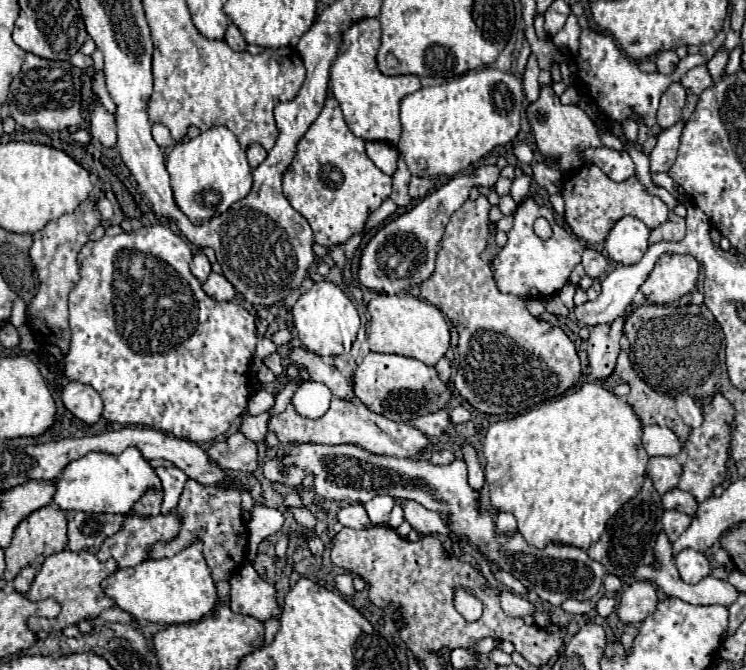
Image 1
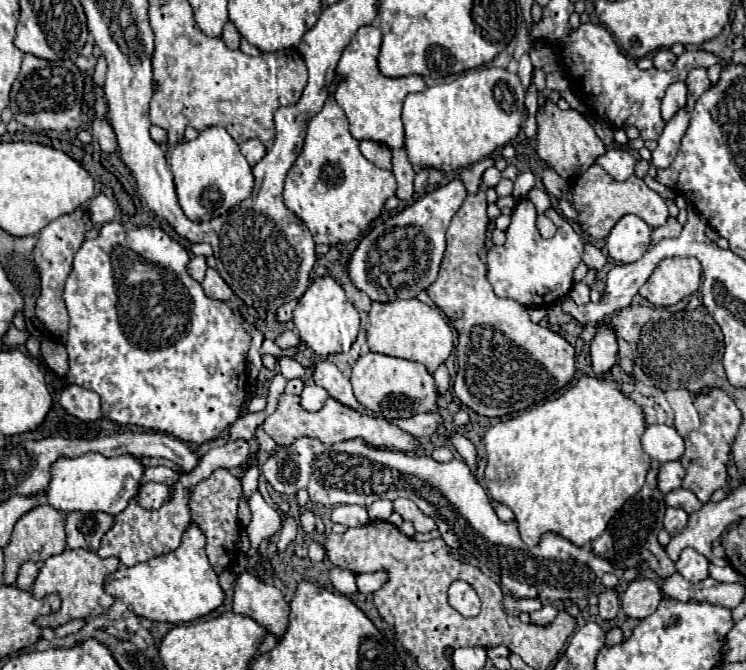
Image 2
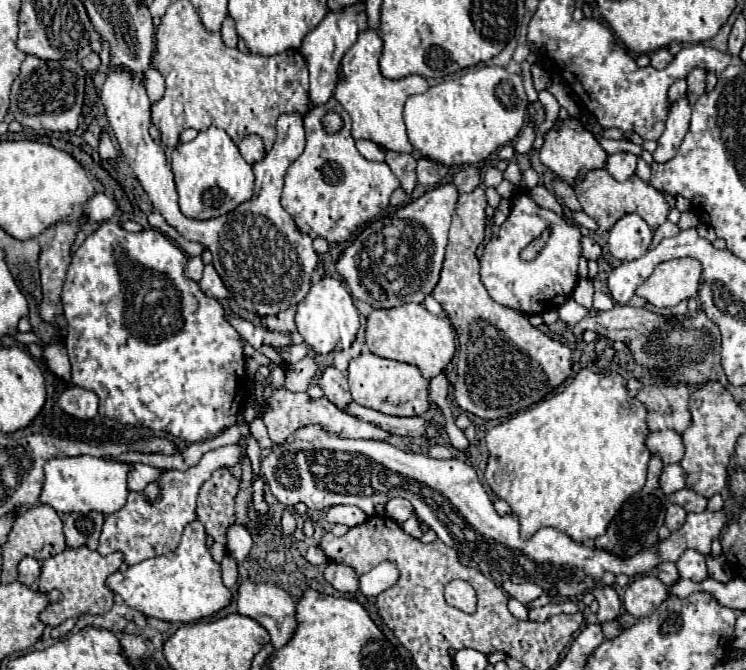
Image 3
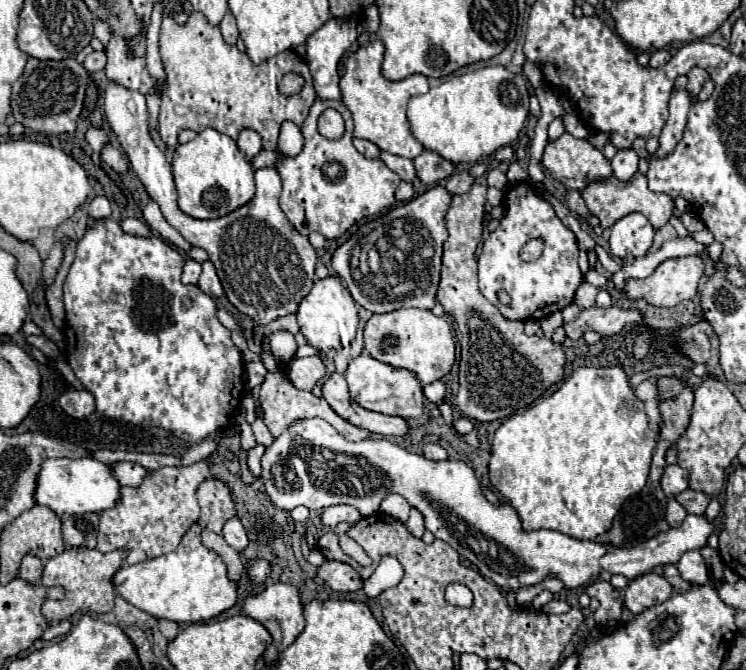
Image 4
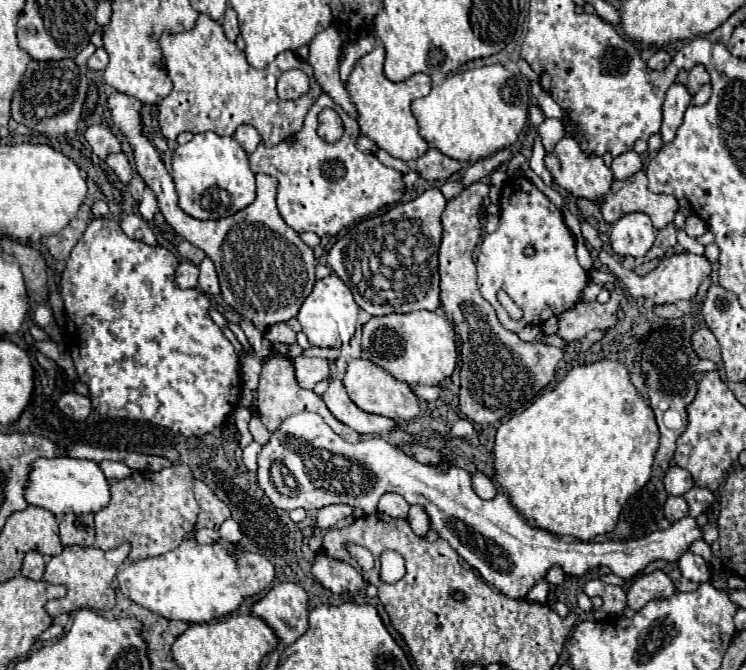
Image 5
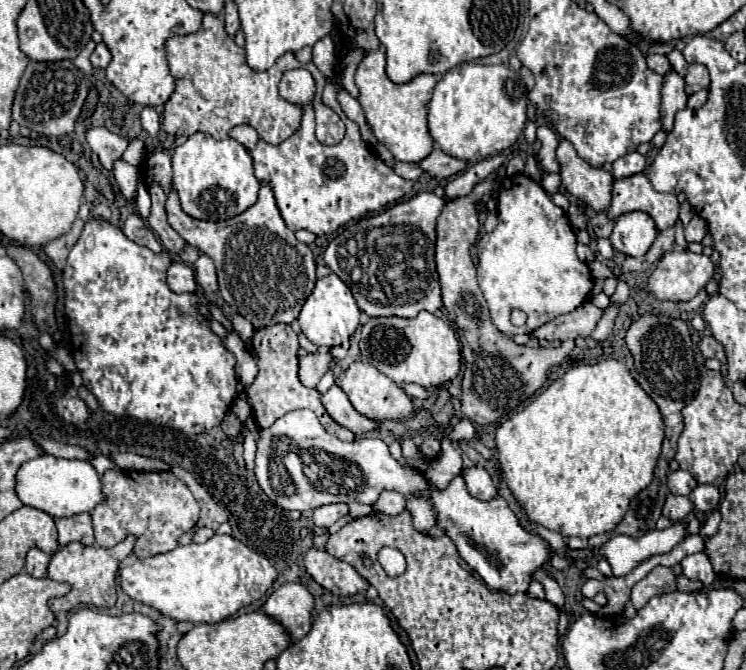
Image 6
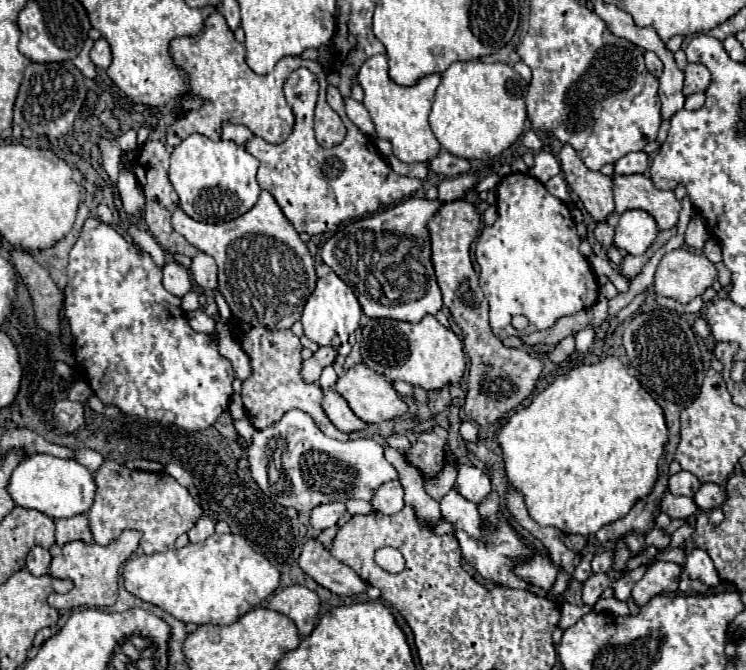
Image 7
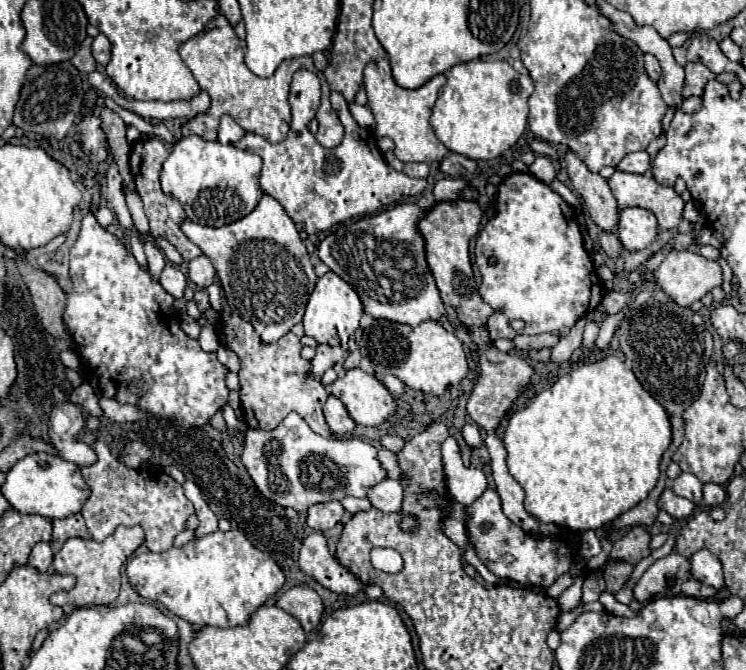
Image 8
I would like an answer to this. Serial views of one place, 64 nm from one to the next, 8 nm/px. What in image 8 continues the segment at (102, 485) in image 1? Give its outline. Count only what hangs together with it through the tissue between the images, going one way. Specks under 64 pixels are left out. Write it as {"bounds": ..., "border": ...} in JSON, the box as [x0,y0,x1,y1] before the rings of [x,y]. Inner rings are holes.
{"bounds":[2,452,88,520],"border":[[[36,452],[24,456],[8,470],[6,482],[2,484],[2,496],[22,514],[38,514],[54,520],[80,512],[84,500],[88,498],[88,486],[80,476],[78,464],[66,462],[54,454]]]}

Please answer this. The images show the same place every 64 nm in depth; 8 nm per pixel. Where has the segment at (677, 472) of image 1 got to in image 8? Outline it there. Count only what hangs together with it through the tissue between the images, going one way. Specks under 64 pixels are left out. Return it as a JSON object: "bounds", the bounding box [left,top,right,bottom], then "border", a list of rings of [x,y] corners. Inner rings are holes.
{"bounds":[672,472,702,506],"border":[[[682,472],[682,474],[672,482],[672,490],[674,490],[678,496],[688,498],[688,500],[694,502],[696,506],[702,504],[702,484],[698,482],[698,478],[696,478],[694,474]]]}

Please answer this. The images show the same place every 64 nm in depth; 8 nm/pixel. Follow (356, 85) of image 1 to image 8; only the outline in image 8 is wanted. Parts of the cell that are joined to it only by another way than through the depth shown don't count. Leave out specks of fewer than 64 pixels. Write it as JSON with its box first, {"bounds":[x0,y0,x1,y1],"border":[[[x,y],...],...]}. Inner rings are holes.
{"bounds":[364,60,450,164],"border":[[[378,60],[370,62],[364,68],[364,88],[368,92],[368,106],[376,118],[376,136],[388,136],[394,140],[394,154],[402,162],[424,162],[424,164],[440,164],[450,150],[438,140],[430,126],[430,114],[434,102],[438,100],[438,92],[446,84],[446,76],[438,74],[430,82],[426,82],[418,90],[400,88],[390,72],[390,62]]]}

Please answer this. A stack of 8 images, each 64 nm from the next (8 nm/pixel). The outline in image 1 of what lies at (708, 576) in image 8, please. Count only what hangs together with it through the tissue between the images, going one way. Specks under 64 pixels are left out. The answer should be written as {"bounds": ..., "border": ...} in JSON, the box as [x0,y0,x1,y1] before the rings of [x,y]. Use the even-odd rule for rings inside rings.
{"bounds":[676,548,710,584],"border":[[[686,548],[676,556],[676,568],[682,580],[688,584],[698,584],[702,578],[710,574],[708,558],[702,552],[692,550],[692,548]]]}

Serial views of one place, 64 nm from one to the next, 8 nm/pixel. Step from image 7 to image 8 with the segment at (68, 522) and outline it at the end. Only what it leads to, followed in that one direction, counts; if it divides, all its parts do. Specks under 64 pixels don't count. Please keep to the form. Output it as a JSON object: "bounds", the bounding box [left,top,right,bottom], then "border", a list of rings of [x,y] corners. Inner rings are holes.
{"bounds":[50,514,90,550],"border":[[[72,514],[72,516],[68,516],[68,518],[54,520],[52,526],[54,526],[54,532],[52,532],[52,542],[50,542],[50,544],[52,544],[56,550],[60,550],[62,544],[64,544],[68,538],[72,538],[72,536],[90,538],[90,532],[88,532],[88,528],[86,528],[86,524],[84,524],[82,514]]]}

